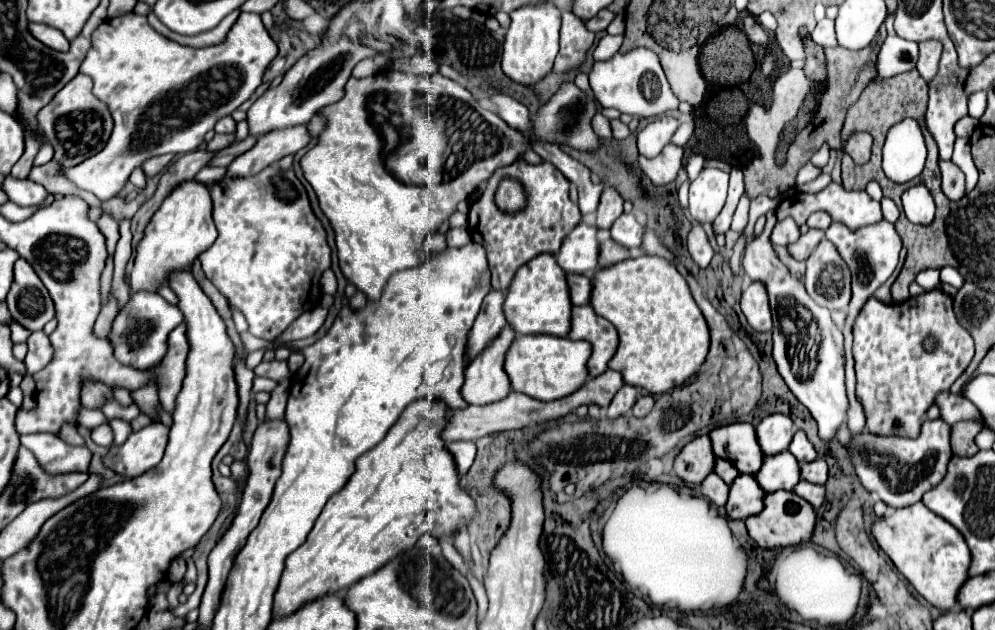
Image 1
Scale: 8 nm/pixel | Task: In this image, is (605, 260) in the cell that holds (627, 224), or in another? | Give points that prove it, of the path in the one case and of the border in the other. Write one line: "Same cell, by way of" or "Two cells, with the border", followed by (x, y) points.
Two cells, with the border (609, 237), (612, 240), (614, 240), (614, 242), (617, 242), (618, 244), (625, 246), (626, 248), (628, 248), (629, 251), (633, 253)

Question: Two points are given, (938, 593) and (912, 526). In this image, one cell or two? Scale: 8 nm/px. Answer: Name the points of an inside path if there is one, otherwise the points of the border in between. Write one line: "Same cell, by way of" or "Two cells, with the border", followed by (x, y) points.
Same cell, by way of (923, 561)

